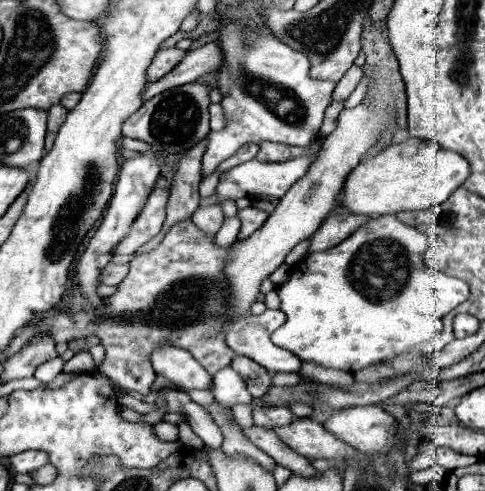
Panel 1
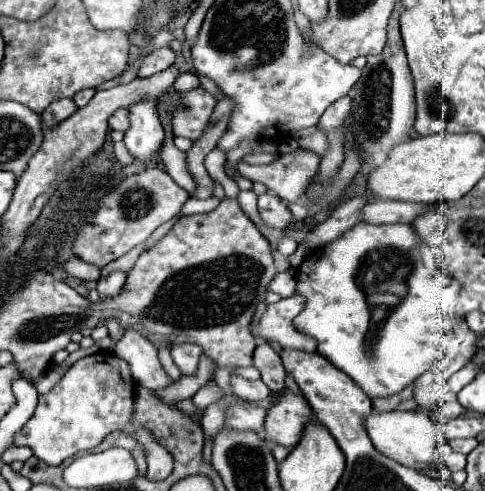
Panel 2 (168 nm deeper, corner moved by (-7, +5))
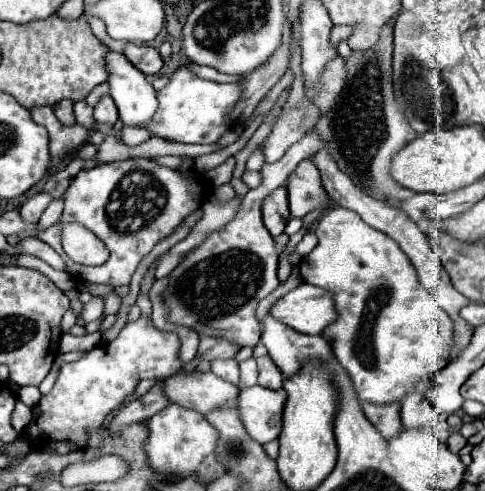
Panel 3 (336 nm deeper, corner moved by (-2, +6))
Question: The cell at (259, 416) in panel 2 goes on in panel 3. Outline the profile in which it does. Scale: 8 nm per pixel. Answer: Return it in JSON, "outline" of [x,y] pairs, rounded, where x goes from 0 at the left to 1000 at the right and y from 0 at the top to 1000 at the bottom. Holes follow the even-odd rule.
{"outline":[[[394,756],[394,760],[361,760],[353,768],[332,772],[336,800],[348,821],[361,821],[381,833],[398,833],[414,845],[423,845],[435,833],[447,833],[452,825],[485,825],[485,809],[493,792],[456,768],[419,756]]]}

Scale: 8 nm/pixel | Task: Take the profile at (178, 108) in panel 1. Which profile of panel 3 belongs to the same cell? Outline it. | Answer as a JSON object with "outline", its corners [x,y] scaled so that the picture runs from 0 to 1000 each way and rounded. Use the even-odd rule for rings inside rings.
{"outline":[[[212,193],[196,214],[196,242],[200,251],[237,251],[241,246],[241,218],[225,193]]]}

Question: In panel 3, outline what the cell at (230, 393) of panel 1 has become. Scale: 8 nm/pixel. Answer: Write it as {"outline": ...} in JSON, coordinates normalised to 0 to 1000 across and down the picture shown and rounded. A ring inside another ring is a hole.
{"outline":[[[509,731],[509,735],[497,735],[493,739],[497,747],[497,768],[493,768],[493,792],[505,792],[505,788],[518,788],[530,780],[530,739],[526,731]]]}

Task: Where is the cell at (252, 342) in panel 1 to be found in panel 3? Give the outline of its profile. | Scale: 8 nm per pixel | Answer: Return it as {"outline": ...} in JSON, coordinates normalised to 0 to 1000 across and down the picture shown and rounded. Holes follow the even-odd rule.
{"outline":[[[621,576],[559,625],[567,650],[588,654],[600,670],[633,682],[658,682],[695,650],[687,601],[674,589]]]}

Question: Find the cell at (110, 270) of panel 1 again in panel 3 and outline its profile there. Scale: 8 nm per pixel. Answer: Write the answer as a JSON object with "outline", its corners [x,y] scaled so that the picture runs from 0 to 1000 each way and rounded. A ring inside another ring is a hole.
{"outline":[[[196,605],[196,609],[188,609],[184,617],[171,621],[167,650],[171,650],[175,658],[200,654],[200,650],[208,650],[208,642],[212,642],[212,609],[208,609],[208,605]]]}

